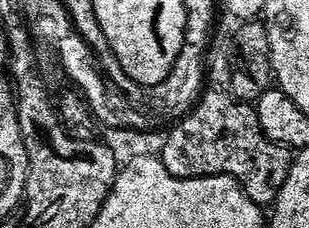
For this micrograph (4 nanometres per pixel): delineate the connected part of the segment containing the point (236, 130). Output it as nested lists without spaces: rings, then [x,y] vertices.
[[[203,91],[199,101],[177,121],[174,129],[165,133],[164,146],[160,153],[160,159],[168,174],[176,178],[192,178],[193,176],[231,176],[234,181],[244,190],[252,202],[260,206],[273,205],[278,196],[280,186],[284,186],[284,178],[288,178],[291,149],[282,144],[272,142],[260,130],[260,118],[258,109],[253,103],[245,100],[236,100],[229,91],[210,92]]]

